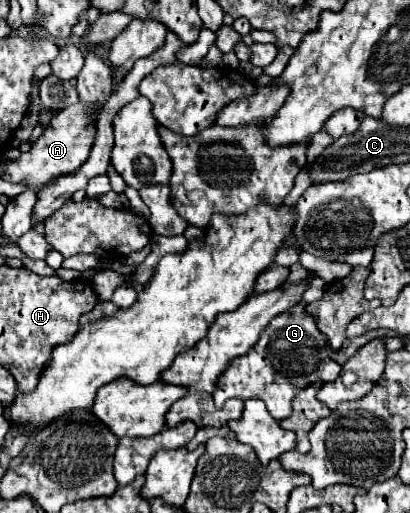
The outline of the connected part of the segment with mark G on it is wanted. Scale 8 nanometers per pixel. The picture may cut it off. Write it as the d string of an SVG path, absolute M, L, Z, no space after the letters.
M295 305L285 313L279 313L275 321L267 325L267 331L259 337L255 347L235 359L227 373L219 377L215 389L215 405L223 405L227 399L261 399L265 401L269 413L281 421L291 415L293 397L307 385L315 381L335 381L341 373L341 365L335 363L327 353L327 337L319 331L315 315L311 315L303 305Z

